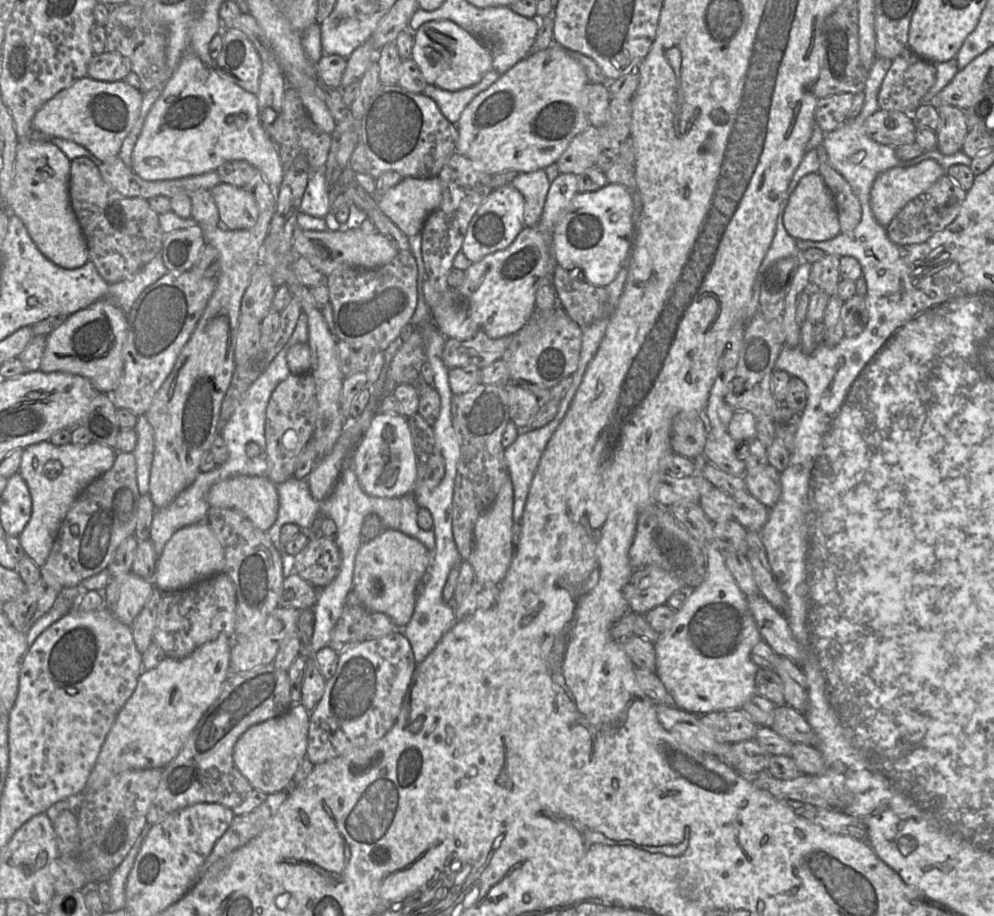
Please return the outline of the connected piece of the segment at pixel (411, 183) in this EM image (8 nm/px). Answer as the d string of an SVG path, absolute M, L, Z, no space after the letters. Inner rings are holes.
M438 176L405 177L377 196L379 208L407 237L421 233L427 216L441 201L442 189Z

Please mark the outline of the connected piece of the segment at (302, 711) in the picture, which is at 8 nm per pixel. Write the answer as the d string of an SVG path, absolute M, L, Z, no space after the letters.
M295 703L282 715L251 726L240 736L233 759L253 789L270 795L293 787L295 772L306 757L309 721L310 712L301 703Z

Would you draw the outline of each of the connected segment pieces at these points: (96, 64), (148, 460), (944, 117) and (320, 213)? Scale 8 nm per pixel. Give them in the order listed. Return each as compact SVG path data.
M104 52L93 55L88 68L87 77L102 82L116 82L125 79L131 68L124 56L116 52Z
M145 415L137 416L134 427L137 444L132 454L136 460L136 476L141 495L149 494L150 472L154 452L154 432Z
M954 106L938 107L940 124L937 128L937 150L944 155L952 155L962 150L969 132L964 112Z
M325 165L311 173L304 191L300 212L324 218L330 212L329 188L325 178Z

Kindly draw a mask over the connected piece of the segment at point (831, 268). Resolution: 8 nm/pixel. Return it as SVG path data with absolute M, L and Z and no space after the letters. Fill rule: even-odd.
M825 254L822 259L812 263L809 281L803 291L809 295L818 292L827 293L829 296L836 295L841 279L840 258L836 255Z

